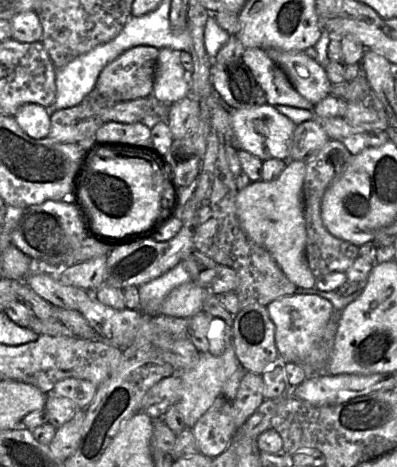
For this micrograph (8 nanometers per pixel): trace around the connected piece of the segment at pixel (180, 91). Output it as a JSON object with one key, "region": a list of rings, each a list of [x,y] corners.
{"region":[[[159,49],[152,95],[169,105],[190,95],[189,77],[179,56],[180,51]]]}

